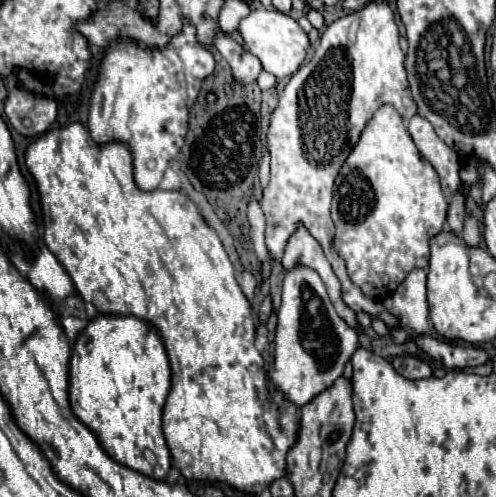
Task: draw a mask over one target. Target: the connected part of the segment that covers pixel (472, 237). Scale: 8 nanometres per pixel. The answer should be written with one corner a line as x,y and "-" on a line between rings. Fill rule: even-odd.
468,216
464,222
464,232
462,232
462,240
470,246
478,246
480,244
480,232
478,232
478,222

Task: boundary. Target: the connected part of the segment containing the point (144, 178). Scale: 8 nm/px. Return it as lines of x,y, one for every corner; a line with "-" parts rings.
184,22
184,30
172,38
166,50
140,48
134,40
120,40
116,44
110,44
102,60
100,76
90,100
88,132
92,142
98,146
108,142
126,144
132,154
134,180
138,188
144,192
156,190
168,162
178,156
184,144
184,136
188,132
188,110
200,92
202,80
212,72
214,72
214,58
208,52
208,48
196,40
194,26
188,22

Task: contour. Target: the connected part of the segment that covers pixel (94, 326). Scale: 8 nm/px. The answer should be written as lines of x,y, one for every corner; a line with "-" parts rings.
96,316
72,346
70,354
70,408
86,424
106,454
144,476
166,480
170,450
162,434
162,408
170,390
170,364
156,330
134,316

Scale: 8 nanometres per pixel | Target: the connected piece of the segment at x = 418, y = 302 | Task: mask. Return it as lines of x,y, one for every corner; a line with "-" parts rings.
412,270
408,278
384,300
384,308
402,320
402,328
390,328
390,338
396,344
414,340
422,332
430,332
428,302
426,302
426,272

